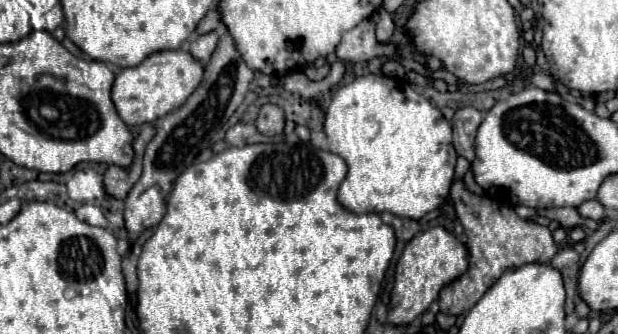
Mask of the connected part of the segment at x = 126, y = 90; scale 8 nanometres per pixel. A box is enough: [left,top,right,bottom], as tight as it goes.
[113,51,205,125]

